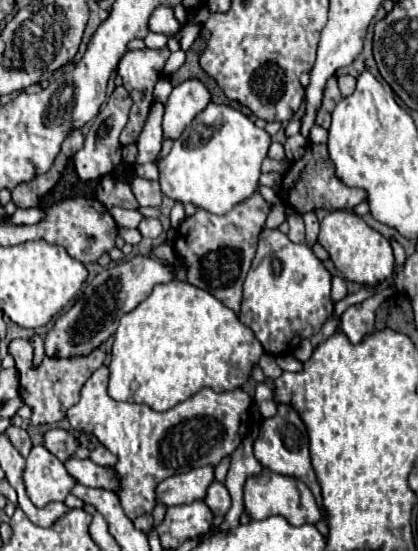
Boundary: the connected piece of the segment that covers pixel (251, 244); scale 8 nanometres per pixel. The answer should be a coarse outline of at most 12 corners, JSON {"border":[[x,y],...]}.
{"border":[[260,192],[174,236],[188,282],[240,314],[270,204]]}

